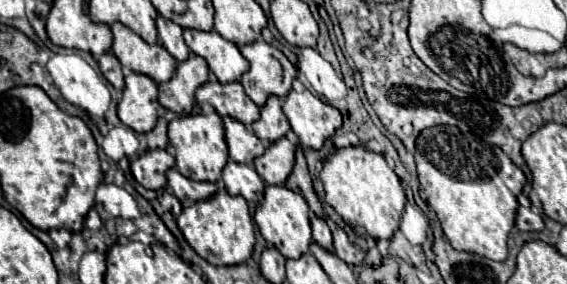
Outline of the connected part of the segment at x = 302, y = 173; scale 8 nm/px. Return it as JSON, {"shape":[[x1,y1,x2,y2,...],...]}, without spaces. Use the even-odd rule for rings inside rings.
{"shape":[[297,146,297,154,295,154,295,166,293,166,293,172,289,174,285,186,289,186,291,190,297,190,309,204,309,208,325,218,325,212,323,212,323,206,313,190,313,184,311,184,311,176,309,176,309,170,307,170,307,162,305,162,305,156,303,156,303,148]]}

